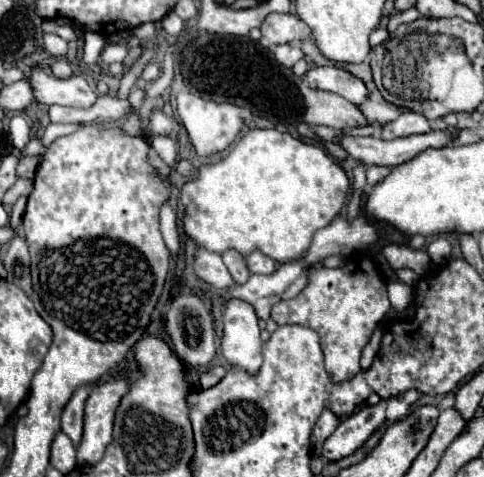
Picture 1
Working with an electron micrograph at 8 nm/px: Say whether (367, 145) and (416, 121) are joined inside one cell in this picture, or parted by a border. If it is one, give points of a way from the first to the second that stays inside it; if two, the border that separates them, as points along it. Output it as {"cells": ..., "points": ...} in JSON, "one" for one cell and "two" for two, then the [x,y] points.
{"cells":"two","points":[[378,135],[383,140],[394,140],[395,138],[404,138],[407,136],[428,134],[429,132],[432,132],[434,129]]}

